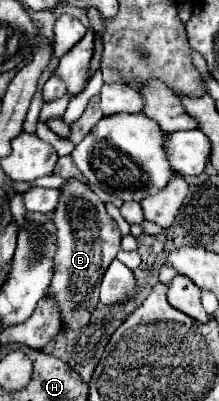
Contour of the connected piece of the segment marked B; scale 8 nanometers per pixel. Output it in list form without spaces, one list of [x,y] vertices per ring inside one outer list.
[[[67,179],[63,187],[59,187],[59,203],[53,211],[53,223],[57,225],[57,257],[55,257],[55,267],[53,267],[53,281],[49,287],[49,295],[59,301],[61,307],[61,319],[65,327],[79,329],[89,323],[89,317],[99,303],[99,283],[101,275],[109,267],[109,263],[115,259],[119,245],[121,245],[121,231],[117,223],[111,219],[111,215],[105,209],[105,203],[99,199],[99,195],[79,179]]]

